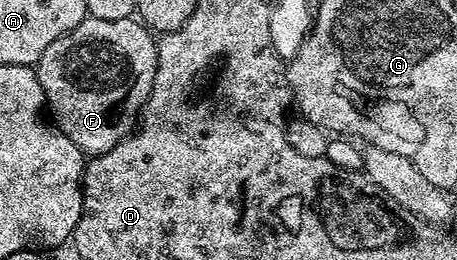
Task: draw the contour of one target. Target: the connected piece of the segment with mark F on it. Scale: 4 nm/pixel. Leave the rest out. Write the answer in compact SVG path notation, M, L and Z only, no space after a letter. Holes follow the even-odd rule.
M88 16L71 32L64 34L59 40L55 40L43 52L43 56L37 61L35 67L37 79L45 93L45 105L48 113L53 113L52 121L58 130L62 132L80 148L86 156L96 156L115 148L135 126L135 119L140 115L145 101L149 98L151 88L155 84L155 72L157 71L157 43L148 26L136 17L123 20L99 20ZM73 38L99 38L109 40L119 52L125 52L125 56L135 64L135 74L139 76L137 84L131 90L119 88L117 90L105 90L95 84L85 84L89 78L81 78L81 64L73 64L71 56L75 56L75 48L81 44L81 40Z

